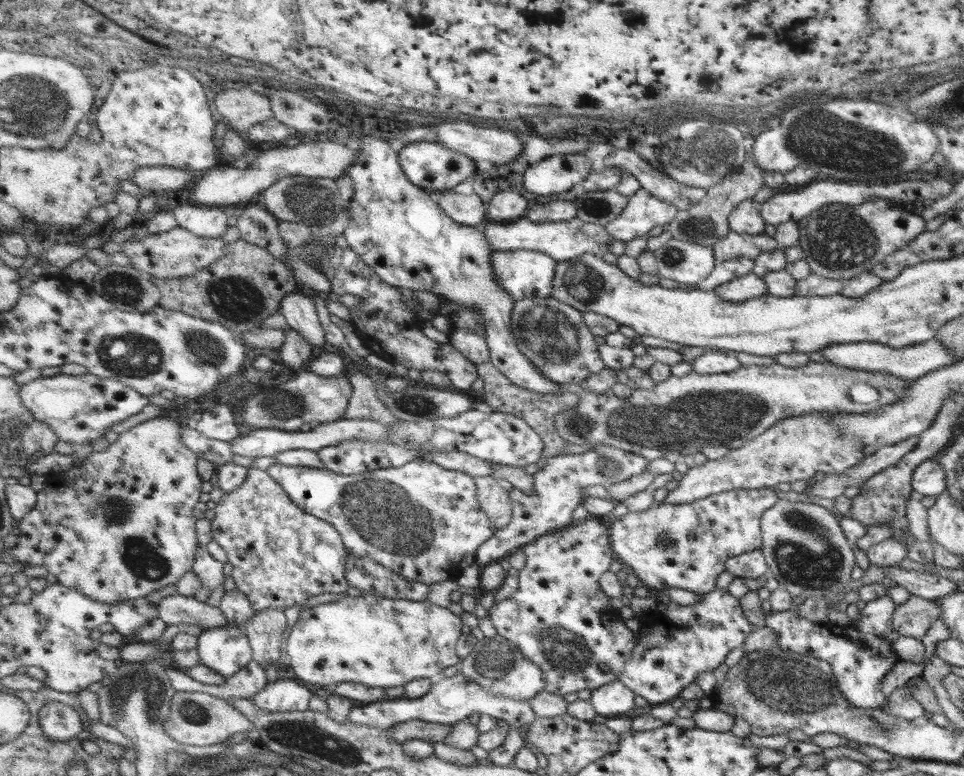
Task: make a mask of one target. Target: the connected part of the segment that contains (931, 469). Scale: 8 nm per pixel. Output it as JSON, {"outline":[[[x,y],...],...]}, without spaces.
{"outline":[[[930,459],[921,462],[912,475],[912,490],[923,496],[936,496],[946,490],[946,478],[940,462]]]}

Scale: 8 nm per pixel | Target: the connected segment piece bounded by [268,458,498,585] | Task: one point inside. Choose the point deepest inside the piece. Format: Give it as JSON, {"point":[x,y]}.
{"point":[424,521]}

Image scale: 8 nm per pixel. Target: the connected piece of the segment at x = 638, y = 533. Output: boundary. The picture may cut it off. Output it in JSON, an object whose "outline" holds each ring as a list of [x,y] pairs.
{"outline":[[[768,487],[732,489],[692,504],[662,503],[643,512],[629,512],[616,520],[611,528],[617,560],[629,565],[648,588],[664,592],[668,592],[668,588],[682,588],[701,595],[711,593],[716,586],[718,574],[727,569],[728,558],[751,550],[762,550],[762,517],[766,510],[775,506],[778,499],[776,492]]]}

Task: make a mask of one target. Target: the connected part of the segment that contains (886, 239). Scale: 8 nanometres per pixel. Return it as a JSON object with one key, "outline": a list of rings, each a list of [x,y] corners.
{"outline":[[[864,201],[858,205],[824,205],[798,222],[798,245],[811,274],[843,281],[869,272],[888,254],[906,247],[925,231],[925,223],[917,210],[880,210],[874,201]]]}

